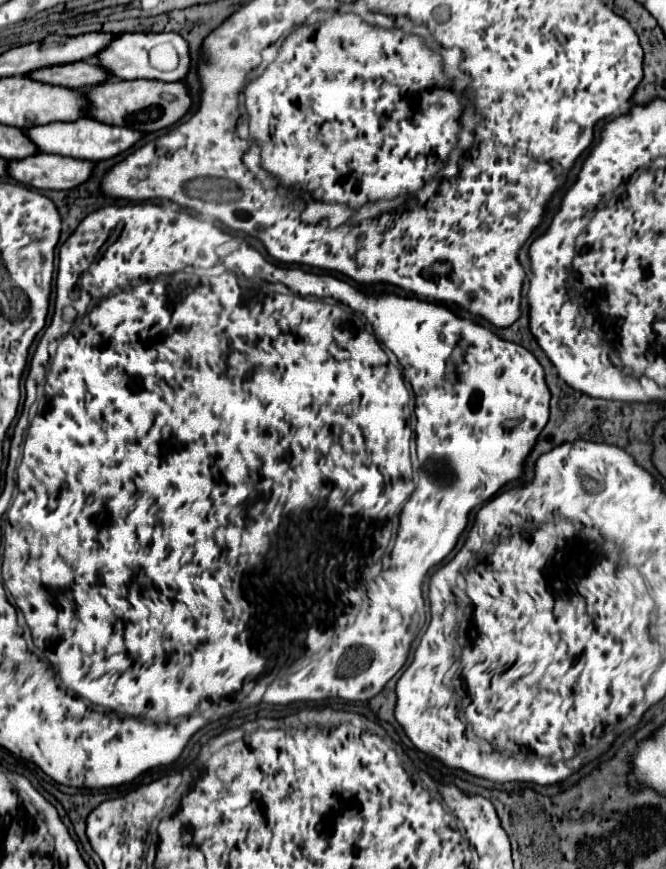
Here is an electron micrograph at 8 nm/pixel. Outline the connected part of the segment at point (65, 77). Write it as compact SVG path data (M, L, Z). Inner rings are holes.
M71 62L71 64L61 64L61 66L47 66L47 68L39 68L31 74L27 74L27 78L45 82L45 84L55 84L55 86L65 86L71 90L81 90L81 88L89 88L89 84L101 84L105 82L109 76L95 66L93 62Z

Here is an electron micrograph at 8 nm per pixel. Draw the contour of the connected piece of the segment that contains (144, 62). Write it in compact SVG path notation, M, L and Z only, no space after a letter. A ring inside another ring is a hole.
M117 34L115 40L111 40L111 44L103 50L99 50L99 54L95 54L95 58L99 60L99 66L119 78L119 80L137 80L137 78L151 78L151 80L163 80L163 82L177 82L177 80L183 80L187 70L189 70L189 48L187 48L187 42L179 36L179 34ZM161 42L169 42L175 50L177 50L177 56L179 56L179 66L175 70L169 70L169 72L163 72L163 70L155 70L151 64L149 64L149 50Z

